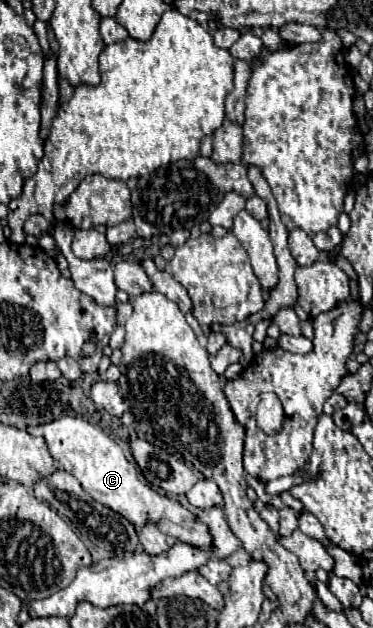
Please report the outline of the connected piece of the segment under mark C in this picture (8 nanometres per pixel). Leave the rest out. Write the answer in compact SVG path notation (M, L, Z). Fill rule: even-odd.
M63 415L55 421L27 427L27 433L41 435L47 441L47 449L59 469L71 473L95 501L117 511L135 527L141 527L147 521L155 521L163 529L163 533L175 537L177 541L195 545L199 549L211 549L211 535L207 525L199 523L195 515L177 501L159 495L149 485L139 481L137 467L127 461L121 447L99 425L91 425L83 417Z

